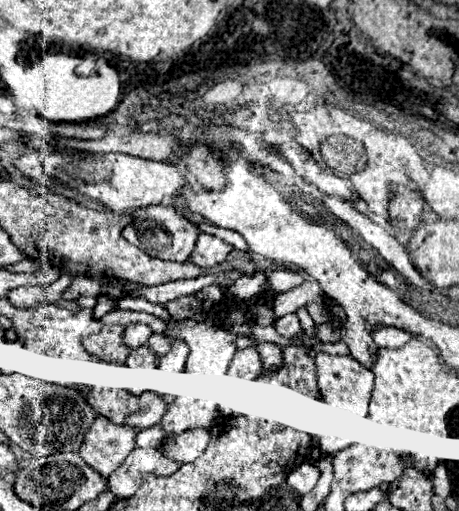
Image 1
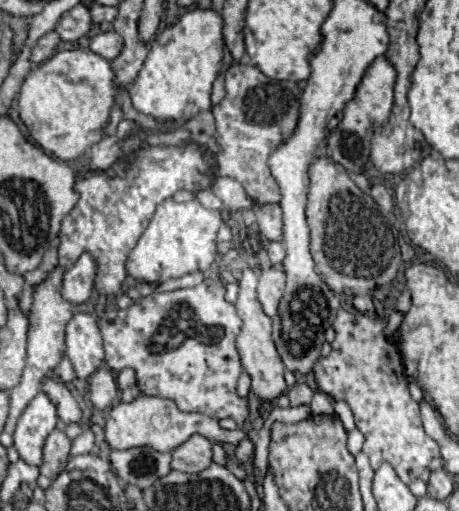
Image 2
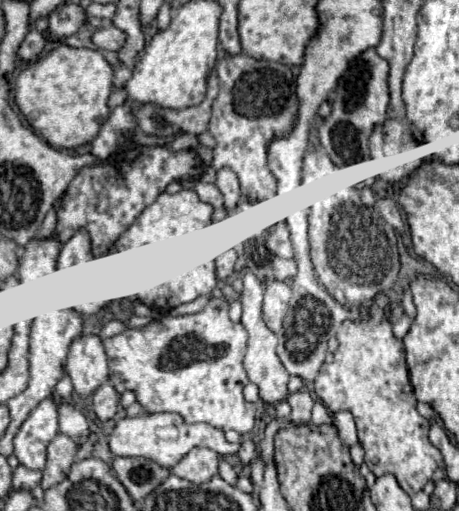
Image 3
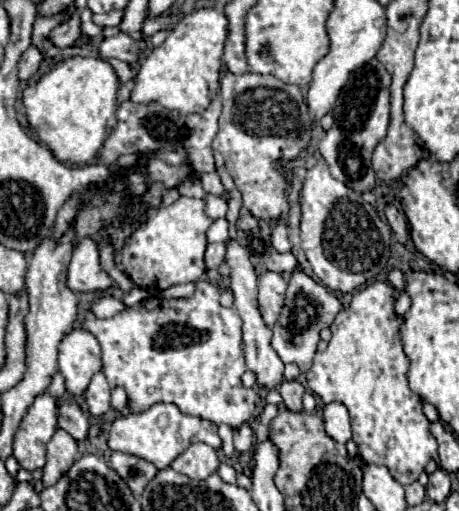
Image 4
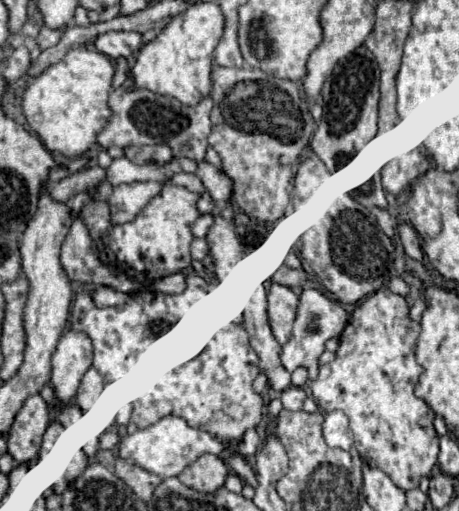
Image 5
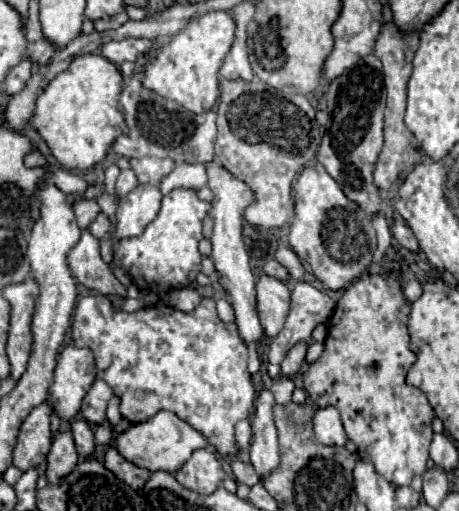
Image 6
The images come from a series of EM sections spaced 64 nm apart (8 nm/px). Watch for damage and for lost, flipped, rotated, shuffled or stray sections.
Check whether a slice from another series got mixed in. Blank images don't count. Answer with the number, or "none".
1

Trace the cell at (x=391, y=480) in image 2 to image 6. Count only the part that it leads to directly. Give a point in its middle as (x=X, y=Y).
(x=377, y=494)

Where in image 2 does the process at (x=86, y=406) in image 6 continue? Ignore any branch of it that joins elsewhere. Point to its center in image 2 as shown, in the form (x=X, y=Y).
(x=103, y=385)

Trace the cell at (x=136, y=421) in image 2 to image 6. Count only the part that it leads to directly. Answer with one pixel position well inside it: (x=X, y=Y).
(x=164, y=443)

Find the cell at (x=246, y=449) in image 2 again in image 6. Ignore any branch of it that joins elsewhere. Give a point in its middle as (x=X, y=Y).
(x=244, y=434)

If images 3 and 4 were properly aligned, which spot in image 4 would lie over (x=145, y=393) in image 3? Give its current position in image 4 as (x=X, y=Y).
(x=139, y=379)

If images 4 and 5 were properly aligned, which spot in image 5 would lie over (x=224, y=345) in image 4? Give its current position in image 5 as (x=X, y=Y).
(x=234, y=356)

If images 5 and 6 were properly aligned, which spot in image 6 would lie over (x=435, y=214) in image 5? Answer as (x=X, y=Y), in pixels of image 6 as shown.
(x=426, y=204)

